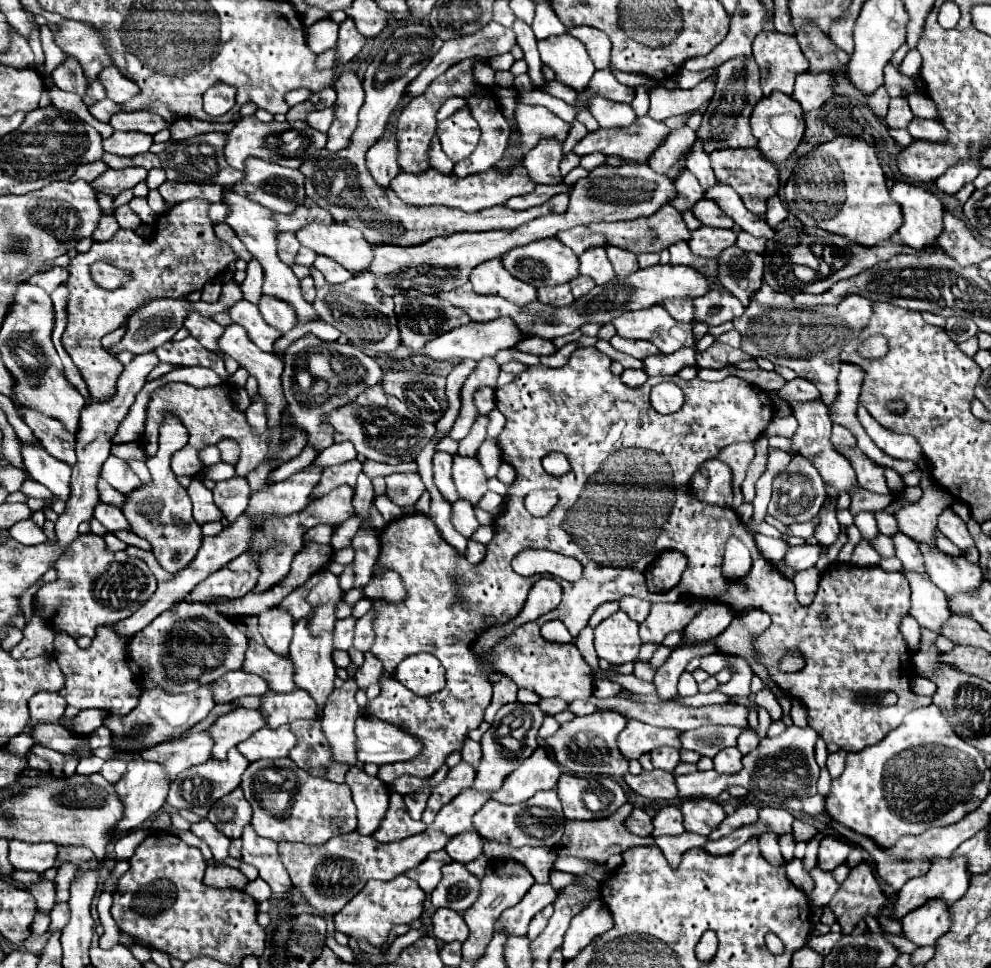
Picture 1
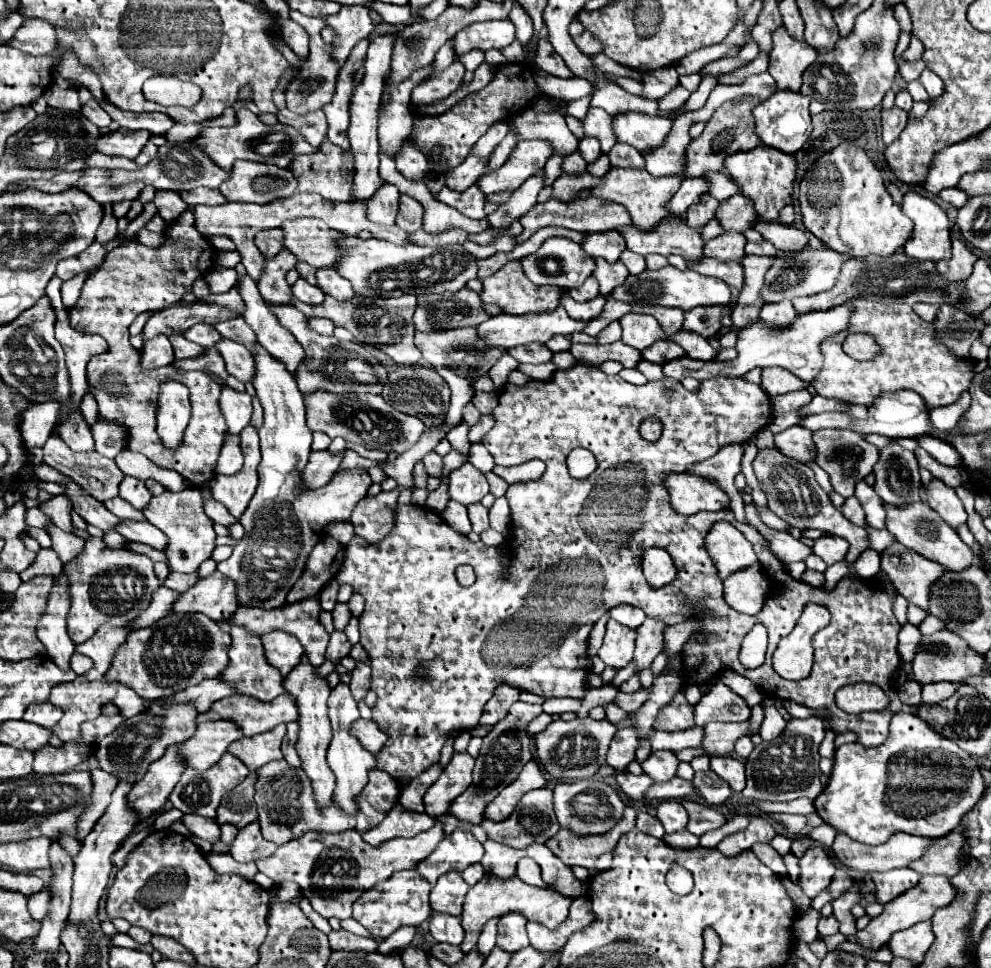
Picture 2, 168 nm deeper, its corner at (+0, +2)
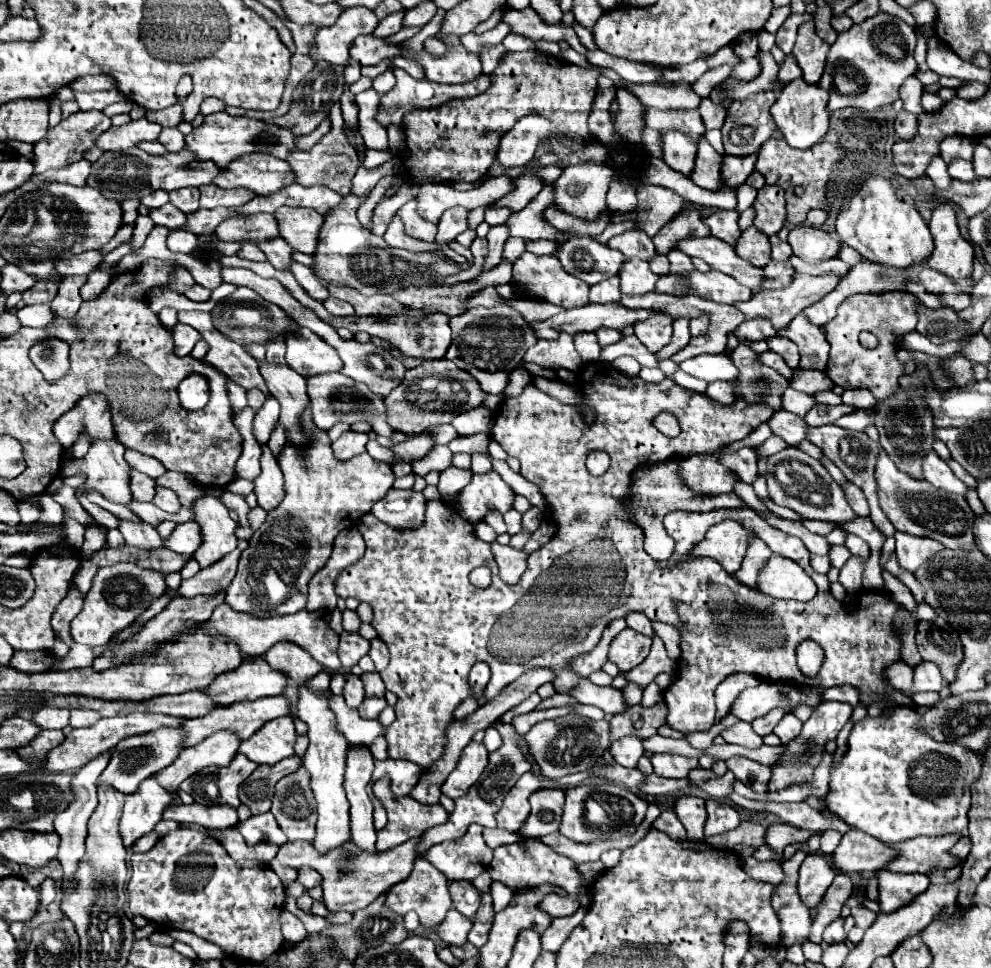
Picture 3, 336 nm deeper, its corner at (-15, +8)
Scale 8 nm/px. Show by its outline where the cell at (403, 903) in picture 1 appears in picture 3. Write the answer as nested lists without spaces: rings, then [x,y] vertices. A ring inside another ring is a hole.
[[[424,857],[416,859],[416,867],[412,869],[410,877],[396,883],[396,887],[388,889],[384,893],[384,897],[386,897],[386,907],[396,911],[398,915],[416,911],[416,915],[420,917],[420,923],[424,927],[438,927],[442,923],[444,915],[448,913],[448,909],[452,907],[452,899],[448,893],[448,879],[444,879],[444,875],[440,875],[440,871],[436,871],[436,867],[432,867],[432,863],[428,863]]]

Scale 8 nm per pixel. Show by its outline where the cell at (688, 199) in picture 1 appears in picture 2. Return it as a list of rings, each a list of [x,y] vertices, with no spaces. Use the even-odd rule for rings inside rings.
[[[705,195],[703,197],[703,203],[695,205],[695,207],[689,207],[687,211],[687,225],[691,229],[695,229],[697,233],[703,231],[703,227],[715,217],[715,211],[717,211],[717,201],[711,197],[711,195]]]

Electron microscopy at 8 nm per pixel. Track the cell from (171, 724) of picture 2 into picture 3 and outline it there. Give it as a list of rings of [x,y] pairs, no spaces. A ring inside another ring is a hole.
[[[168,727],[168,729],[156,729],[142,735],[130,735],[124,737],[112,751],[110,763],[106,771],[100,775],[100,783],[108,783],[110,787],[116,787],[122,793],[134,793],[138,785],[148,779],[150,775],[158,773],[166,765],[170,765],[178,753],[182,751],[186,741],[186,731],[182,727]]]

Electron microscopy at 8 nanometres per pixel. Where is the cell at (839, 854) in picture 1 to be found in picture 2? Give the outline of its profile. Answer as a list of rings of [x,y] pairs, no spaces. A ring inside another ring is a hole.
[[[823,847],[809,848],[799,860],[799,887],[813,899],[826,889],[836,871],[835,861]]]

